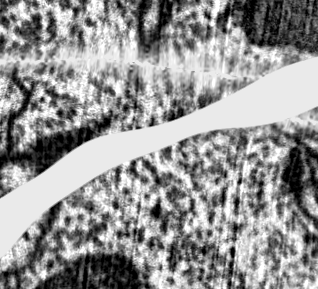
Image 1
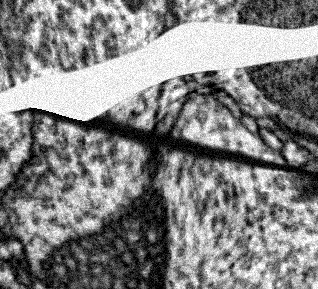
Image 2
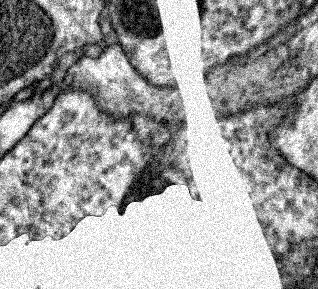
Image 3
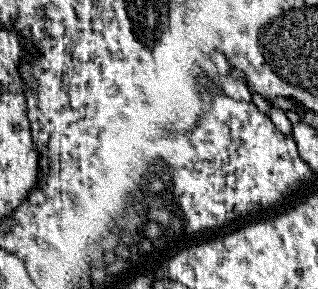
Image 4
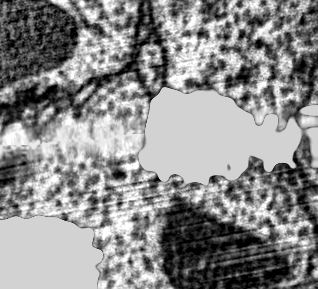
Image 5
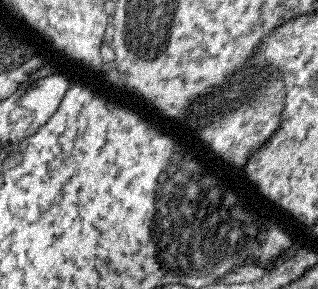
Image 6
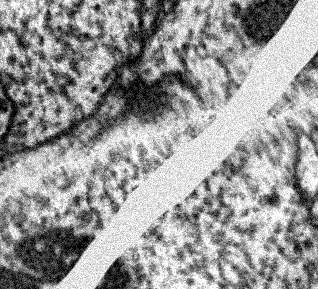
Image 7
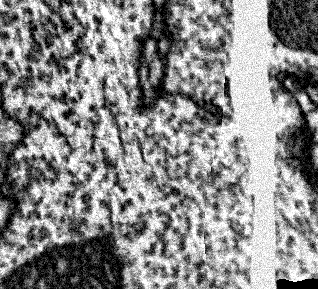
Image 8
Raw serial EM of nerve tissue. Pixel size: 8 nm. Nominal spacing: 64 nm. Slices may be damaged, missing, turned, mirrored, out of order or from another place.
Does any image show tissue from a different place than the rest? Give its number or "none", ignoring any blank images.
none

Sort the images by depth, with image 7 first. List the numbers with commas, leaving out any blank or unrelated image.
7, 1, 8, 5, 2, 4, 6, 3

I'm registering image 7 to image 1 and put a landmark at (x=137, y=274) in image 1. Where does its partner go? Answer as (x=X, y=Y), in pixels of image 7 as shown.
(x=137, y=260)

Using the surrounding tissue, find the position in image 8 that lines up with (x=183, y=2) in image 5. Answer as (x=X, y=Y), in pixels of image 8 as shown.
(x=119, y=22)

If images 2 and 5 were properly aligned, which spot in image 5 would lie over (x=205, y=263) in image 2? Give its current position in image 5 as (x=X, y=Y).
(x=112, y=243)

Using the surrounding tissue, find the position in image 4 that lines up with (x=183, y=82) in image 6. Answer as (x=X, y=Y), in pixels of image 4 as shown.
(x=119, y=75)

